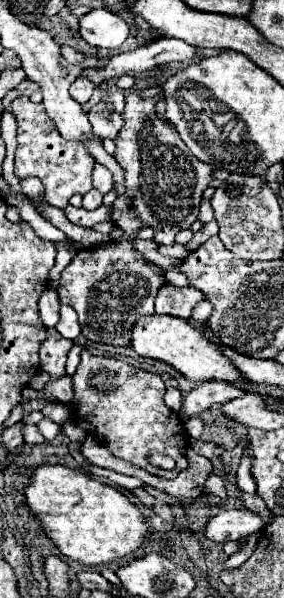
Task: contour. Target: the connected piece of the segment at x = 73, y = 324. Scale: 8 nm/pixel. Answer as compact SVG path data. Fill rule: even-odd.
M62 306L62 308L60 308L60 322L58 322L56 330L58 330L64 338L68 338L68 340L74 340L76 336L80 336L78 316L74 314L72 308L68 308L68 306Z

